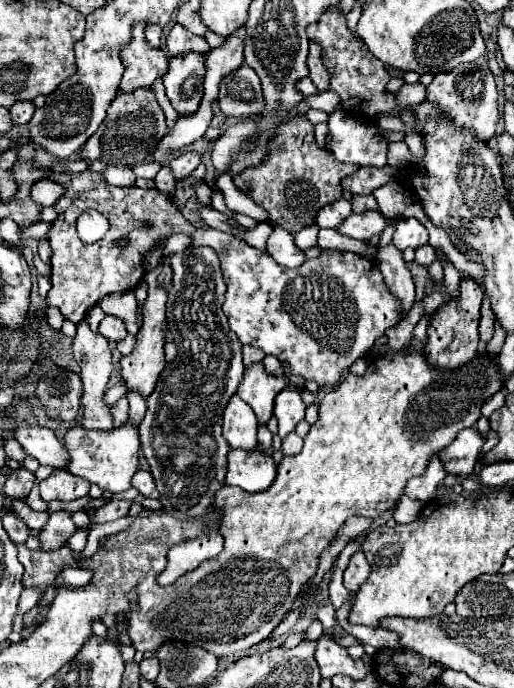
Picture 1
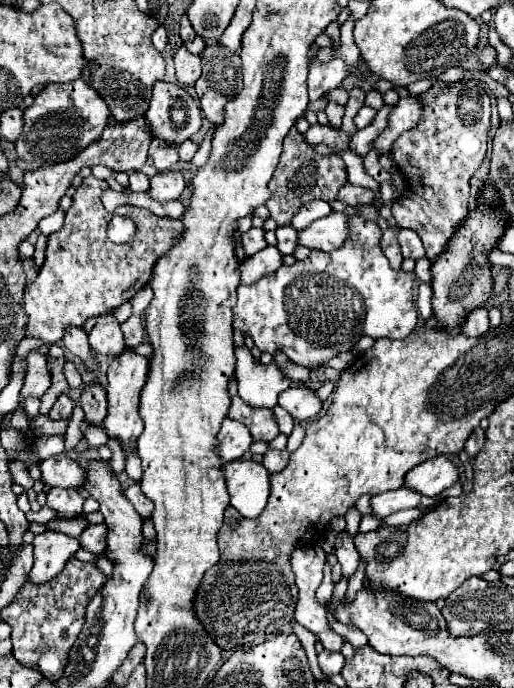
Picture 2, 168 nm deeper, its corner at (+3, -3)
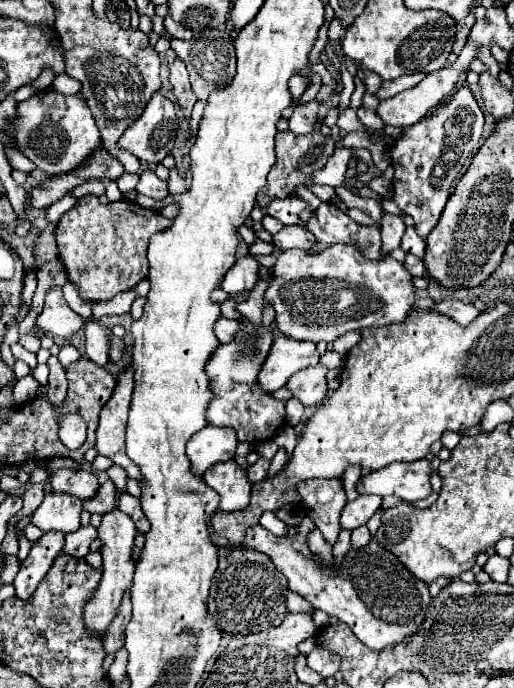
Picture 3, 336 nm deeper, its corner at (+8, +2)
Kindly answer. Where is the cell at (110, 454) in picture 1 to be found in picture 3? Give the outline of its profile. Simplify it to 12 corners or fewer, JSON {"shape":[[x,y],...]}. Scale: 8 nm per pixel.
{"shape":[[116,506],[102,516],[102,580],[82,614],[106,636],[132,586],[134,520]]}

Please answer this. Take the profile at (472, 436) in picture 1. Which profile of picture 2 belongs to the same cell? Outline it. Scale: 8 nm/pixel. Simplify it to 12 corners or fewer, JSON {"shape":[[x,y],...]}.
{"shape":[[439,455],[411,469],[403,487],[435,497],[459,469]]}

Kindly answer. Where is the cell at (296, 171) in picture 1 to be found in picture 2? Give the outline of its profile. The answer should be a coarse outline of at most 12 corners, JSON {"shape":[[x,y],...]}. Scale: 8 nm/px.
{"shape":[[291,127],[265,203],[277,225],[347,183],[339,155],[319,155]]}

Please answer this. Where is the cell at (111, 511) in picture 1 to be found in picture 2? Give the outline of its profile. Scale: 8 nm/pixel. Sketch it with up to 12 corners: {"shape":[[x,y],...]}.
{"shape":[[89,525],[79,537],[81,549],[103,553],[107,525]]}

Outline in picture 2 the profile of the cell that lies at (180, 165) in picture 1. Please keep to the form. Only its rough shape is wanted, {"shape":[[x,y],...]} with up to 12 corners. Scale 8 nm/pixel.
{"shape":[[179,171],[151,177],[149,197],[179,199],[185,181]]}

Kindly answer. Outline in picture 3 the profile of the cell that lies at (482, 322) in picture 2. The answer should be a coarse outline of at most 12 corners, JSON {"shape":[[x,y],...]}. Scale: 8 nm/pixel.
{"shape":[[444,300],[434,310],[460,326],[468,326],[480,314],[472,304]]}

